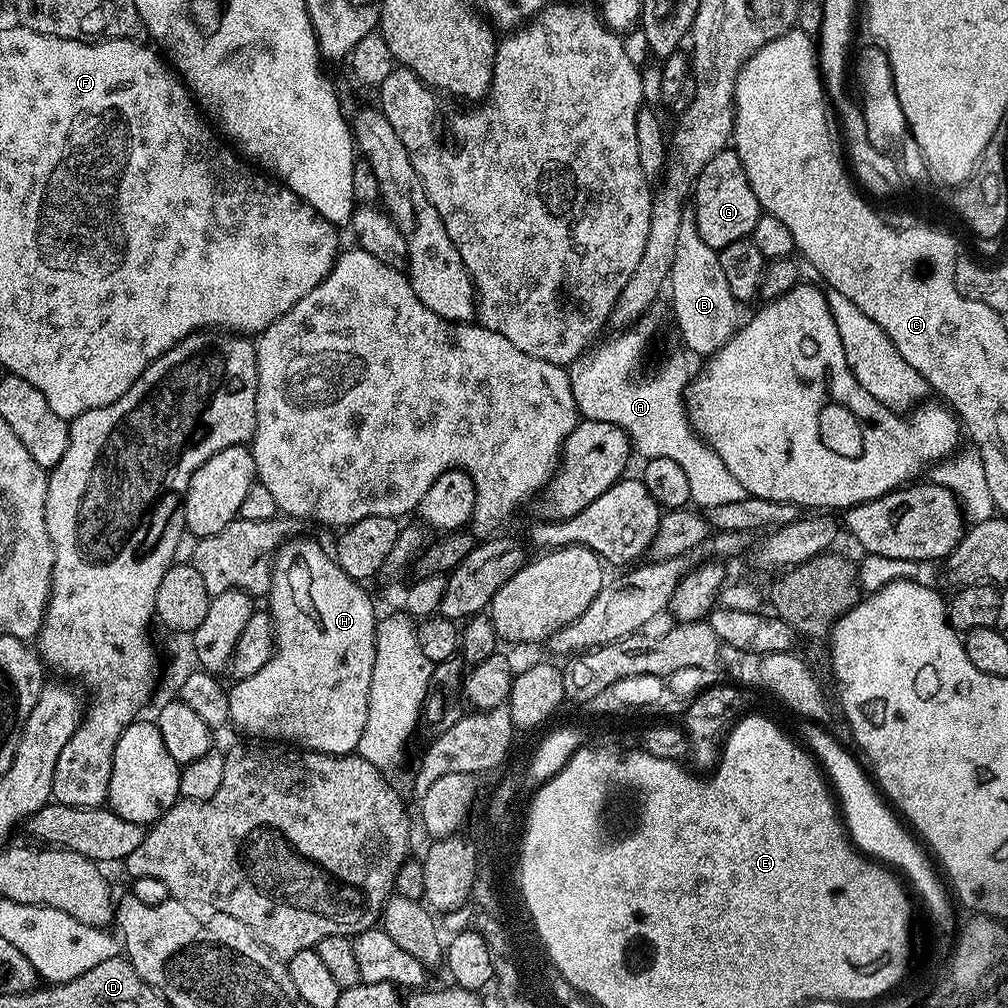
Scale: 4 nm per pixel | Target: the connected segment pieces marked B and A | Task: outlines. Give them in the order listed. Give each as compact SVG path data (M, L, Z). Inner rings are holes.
M685 206L682 210L682 222L678 222L678 243L674 245L674 262L670 266L666 288L672 291L672 316L676 319L676 328L694 355L699 358L712 356L735 334L738 301L734 294L730 294L719 251L706 246L706 242L702 242L702 234L698 234L695 207Z
M652 305L647 312L636 321L631 328L623 329L616 337L597 347L588 357L580 357L569 364L567 374L571 379L571 390L574 393L576 409L583 419L610 422L617 425L629 438L633 451L644 460L654 458L671 458L685 471L689 480L691 503L707 510L714 506L724 506L727 503L738 502L747 496L745 488L734 474L730 474L722 458L696 433L688 420L686 391L690 383L688 362L680 354L666 357L651 372L641 376L644 372L642 360L648 342L657 332L662 320L659 305Z

